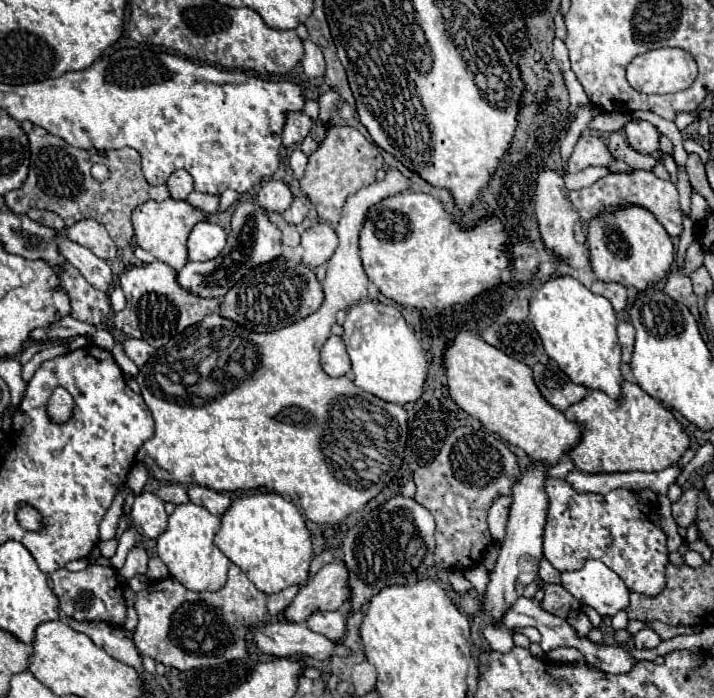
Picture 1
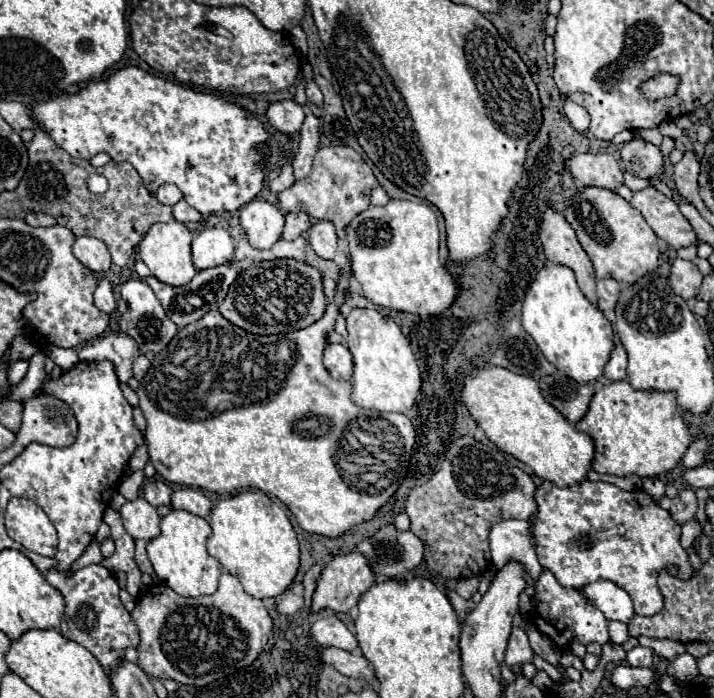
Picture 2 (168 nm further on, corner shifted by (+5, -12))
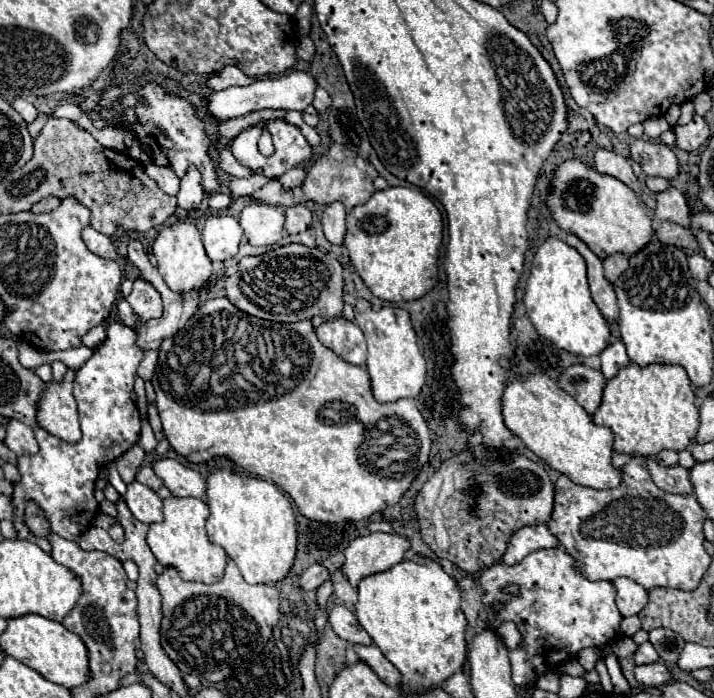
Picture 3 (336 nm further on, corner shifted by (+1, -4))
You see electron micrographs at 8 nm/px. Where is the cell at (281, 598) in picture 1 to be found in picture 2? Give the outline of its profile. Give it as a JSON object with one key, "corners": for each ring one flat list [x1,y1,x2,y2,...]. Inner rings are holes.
{"corners":[[293,584,277,598,279,614,295,614,303,608,303,584]]}

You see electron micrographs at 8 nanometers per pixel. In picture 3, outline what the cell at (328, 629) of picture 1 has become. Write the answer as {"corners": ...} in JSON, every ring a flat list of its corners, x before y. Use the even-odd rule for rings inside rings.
{"corners":[[335,606,331,612,329,612,329,624,333,628,333,632,347,640,347,642,353,642,353,644,371,644,371,636,361,628,361,624,357,622,355,614,345,608,345,606]]}

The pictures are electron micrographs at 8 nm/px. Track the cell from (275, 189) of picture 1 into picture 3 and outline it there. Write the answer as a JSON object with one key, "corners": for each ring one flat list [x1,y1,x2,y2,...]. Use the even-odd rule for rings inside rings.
{"corners":[[251,202,241,210,239,224,253,246,267,246,277,244,283,238,283,224,285,214,271,204]]}

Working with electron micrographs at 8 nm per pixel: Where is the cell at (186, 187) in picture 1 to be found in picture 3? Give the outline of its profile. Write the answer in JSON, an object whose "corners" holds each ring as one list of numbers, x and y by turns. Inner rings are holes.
{"corners":[[145,164,145,172,159,184,159,188,165,192,165,194,171,194,175,196,179,192,179,178,173,174,173,170,169,168,161,168,161,166,155,166,155,164]]}

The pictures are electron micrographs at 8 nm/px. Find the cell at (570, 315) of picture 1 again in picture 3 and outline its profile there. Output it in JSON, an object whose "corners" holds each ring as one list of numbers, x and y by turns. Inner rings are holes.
{"corners":[[555,236,547,238,535,254,533,268,525,286,523,304,537,332,545,340,551,340,557,348,587,358,601,354,609,344,611,330,591,298,585,276,585,260,575,248,567,246]]}

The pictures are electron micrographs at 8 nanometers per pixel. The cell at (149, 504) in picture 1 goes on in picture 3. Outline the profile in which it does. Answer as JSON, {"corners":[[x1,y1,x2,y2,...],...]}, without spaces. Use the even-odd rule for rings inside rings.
{"corners":[[131,482,127,486,127,494,123,496,131,514,143,522,143,524,155,524,159,520,163,520,163,512,161,512,161,500,159,496,147,488,141,482]]}

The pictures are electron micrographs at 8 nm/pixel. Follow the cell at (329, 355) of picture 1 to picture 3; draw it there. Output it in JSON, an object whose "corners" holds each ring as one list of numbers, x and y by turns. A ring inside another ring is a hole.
{"corners":[[335,318,317,328,319,340,331,348,339,358,363,366,367,356,367,344,363,332,345,318]]}

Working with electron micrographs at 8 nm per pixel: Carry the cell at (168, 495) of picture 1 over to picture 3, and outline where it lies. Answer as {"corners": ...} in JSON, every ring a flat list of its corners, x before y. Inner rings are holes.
{"corners":[[145,466,145,468,139,470,139,474,137,474,137,482,149,486,149,488,155,490,155,492,163,486,163,480,159,480,159,476,155,476,153,468,149,468,149,466]]}

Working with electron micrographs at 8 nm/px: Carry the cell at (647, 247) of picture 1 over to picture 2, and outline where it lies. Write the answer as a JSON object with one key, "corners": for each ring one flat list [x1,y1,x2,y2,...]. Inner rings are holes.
{"corners":[[585,188,577,192,563,210,565,220,577,234,579,244,593,262,595,276,607,278,615,276,619,282,633,284,639,276,653,272,659,266,659,246,657,236,645,222,639,210,635,210,627,200,607,188]]}

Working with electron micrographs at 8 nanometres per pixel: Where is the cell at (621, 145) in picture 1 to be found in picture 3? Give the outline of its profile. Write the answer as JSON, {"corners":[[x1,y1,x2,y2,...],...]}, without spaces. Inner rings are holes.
{"corners":[[669,186,667,190,657,194,657,208,655,208,657,220,669,220,677,222,681,226,689,226,689,206,685,202,685,196,675,186]]}

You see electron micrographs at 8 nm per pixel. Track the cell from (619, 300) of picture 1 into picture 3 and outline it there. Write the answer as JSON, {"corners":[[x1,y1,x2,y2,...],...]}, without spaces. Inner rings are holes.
{"corners":[[613,254,603,260,603,266,605,266,607,280,613,284,627,270,627,258,623,254]]}

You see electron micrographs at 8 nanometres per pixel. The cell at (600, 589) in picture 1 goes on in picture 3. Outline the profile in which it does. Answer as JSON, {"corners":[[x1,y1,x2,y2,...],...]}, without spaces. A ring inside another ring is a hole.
{"corners":[[617,578,613,586,617,588,615,602,623,616,635,616,647,606,647,592,631,578]]}

